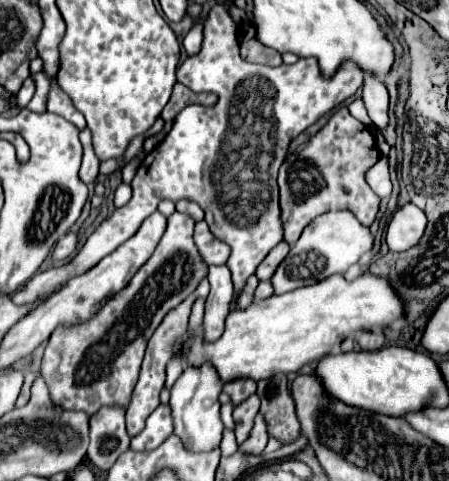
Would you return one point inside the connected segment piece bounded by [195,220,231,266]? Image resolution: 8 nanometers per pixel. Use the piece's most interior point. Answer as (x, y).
(213, 251)

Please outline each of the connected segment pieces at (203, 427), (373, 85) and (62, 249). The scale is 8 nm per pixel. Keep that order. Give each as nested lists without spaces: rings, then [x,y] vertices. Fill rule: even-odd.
[[[203,364],[201,368],[187,368],[175,386],[171,388],[171,416],[173,416],[173,434],[179,436],[189,452],[211,452],[219,448],[223,422],[219,418],[219,394],[221,382],[211,364]]]
[[[367,76],[363,82],[363,102],[369,112],[369,118],[375,126],[385,128],[389,122],[389,94],[385,84],[379,80],[379,76]]]
[[[77,232],[65,234],[65,236],[57,242],[57,246],[55,246],[55,250],[53,250],[53,260],[65,260],[65,258],[69,258],[69,256],[73,254],[75,246],[77,246]]]

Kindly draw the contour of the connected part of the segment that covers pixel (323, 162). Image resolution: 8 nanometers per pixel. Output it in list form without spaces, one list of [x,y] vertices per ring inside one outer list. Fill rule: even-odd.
[[[345,106],[335,110],[327,124],[309,142],[287,154],[281,164],[279,190],[285,242],[293,246],[305,226],[329,210],[349,210],[361,224],[371,226],[379,210],[379,196],[365,182],[365,172],[377,160],[379,150],[367,126],[355,120]]]

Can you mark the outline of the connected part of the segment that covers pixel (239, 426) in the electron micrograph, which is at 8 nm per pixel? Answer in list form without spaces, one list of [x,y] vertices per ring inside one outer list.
[[[249,396],[249,400],[245,400],[243,404],[239,404],[239,408],[233,410],[237,444],[243,444],[243,440],[247,440],[247,436],[251,434],[257,412],[259,412],[259,396]]]

